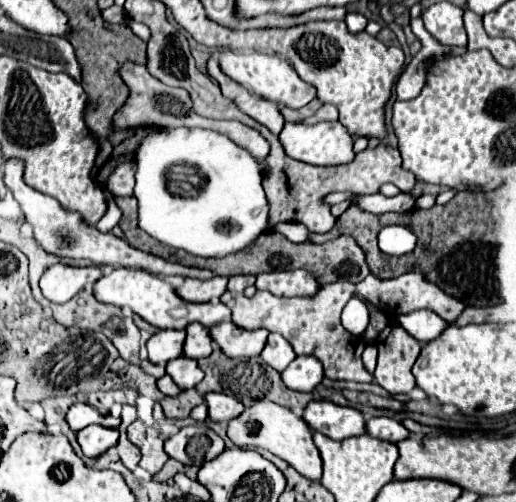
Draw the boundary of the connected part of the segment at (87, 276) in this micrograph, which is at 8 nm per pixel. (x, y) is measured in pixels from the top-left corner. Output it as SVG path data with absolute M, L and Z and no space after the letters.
M54 264L44 272L40 280L40 288L50 302L60 304L74 298L76 292L84 290L88 284L94 284L100 276L102 270L98 266L72 268L66 264Z

